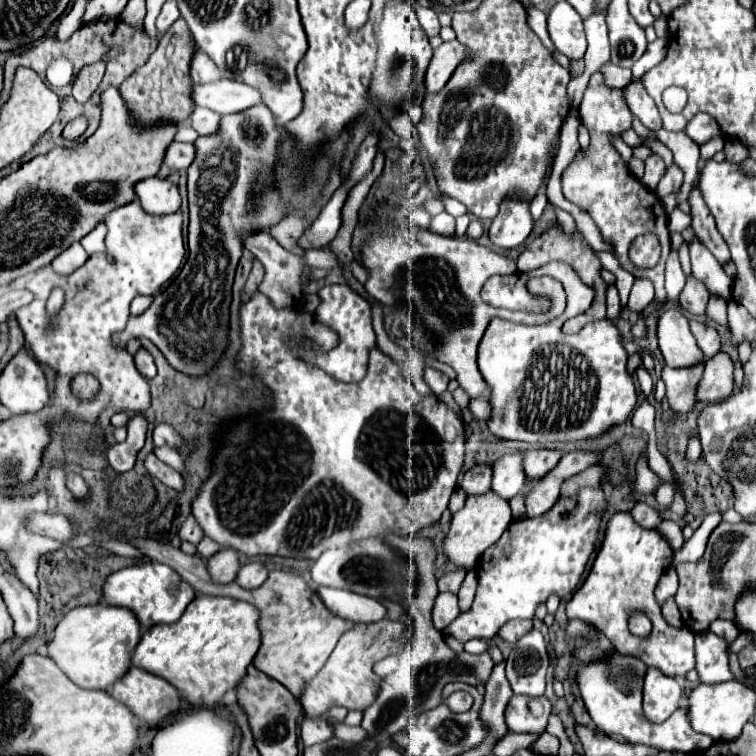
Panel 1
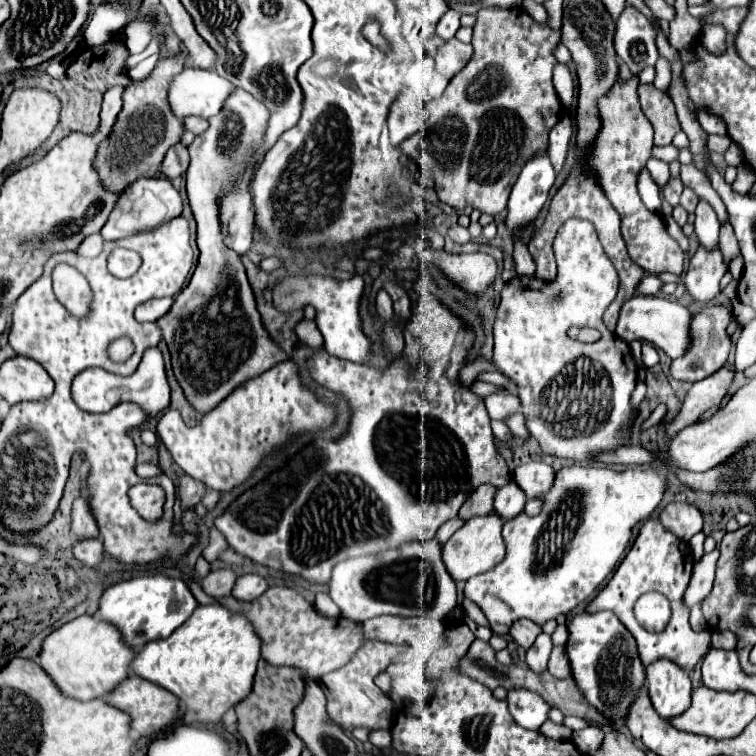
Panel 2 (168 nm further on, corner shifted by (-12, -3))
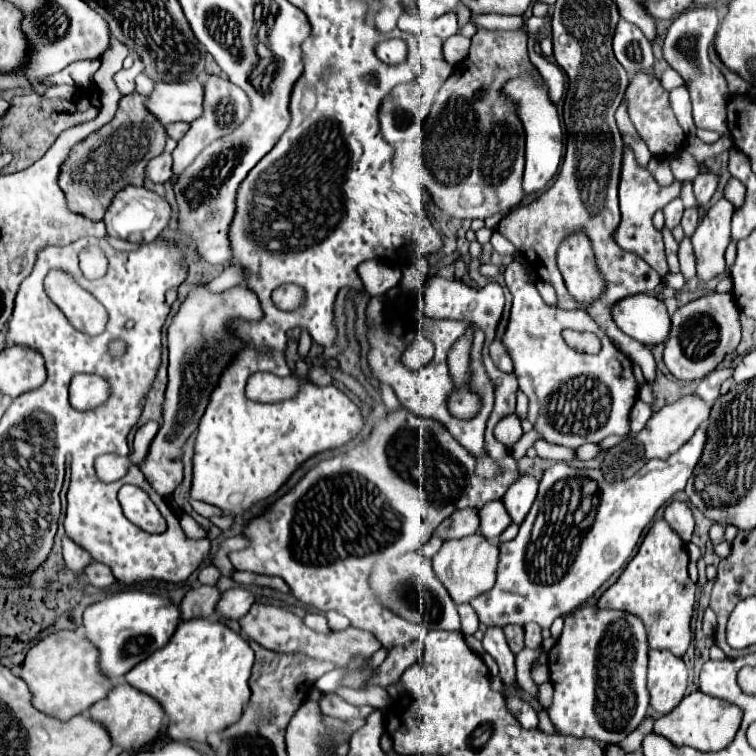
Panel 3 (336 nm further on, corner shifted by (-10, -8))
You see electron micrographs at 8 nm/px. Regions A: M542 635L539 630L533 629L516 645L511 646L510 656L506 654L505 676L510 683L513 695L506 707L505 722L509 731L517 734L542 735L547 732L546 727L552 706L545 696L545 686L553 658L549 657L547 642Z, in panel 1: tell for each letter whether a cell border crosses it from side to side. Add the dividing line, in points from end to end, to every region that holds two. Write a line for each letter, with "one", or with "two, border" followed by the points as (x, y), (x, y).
A: two, border (513, 695), (529, 695), (544, 695)

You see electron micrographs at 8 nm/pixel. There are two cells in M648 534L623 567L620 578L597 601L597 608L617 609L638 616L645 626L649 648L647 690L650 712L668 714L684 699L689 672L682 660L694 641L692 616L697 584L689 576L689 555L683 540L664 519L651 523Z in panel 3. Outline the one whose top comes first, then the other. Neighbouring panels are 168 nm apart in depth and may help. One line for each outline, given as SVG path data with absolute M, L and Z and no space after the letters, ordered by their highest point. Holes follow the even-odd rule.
M664 519L651 523L648 534L623 567L620 578L597 601L597 608L617 609L638 616L645 626L649 651L665 649L678 658L684 658L694 641L692 616L696 602L697 584L689 576L689 555L683 540L669 528Z
M665 649L649 651L647 690L650 712L668 714L684 699L689 675L684 663Z

